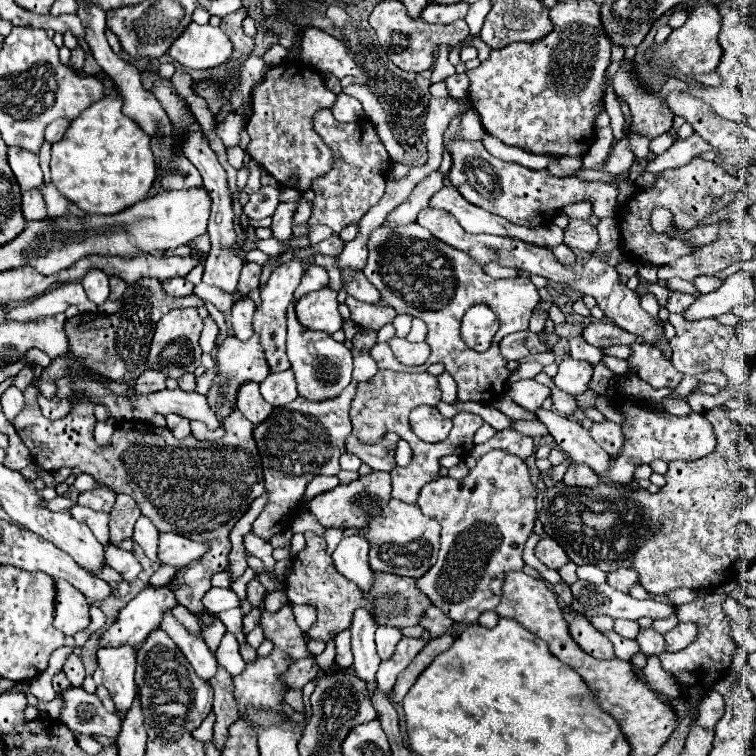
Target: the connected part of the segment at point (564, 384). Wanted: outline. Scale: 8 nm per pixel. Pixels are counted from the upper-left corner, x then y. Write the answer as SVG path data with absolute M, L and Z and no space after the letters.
M565 356L559 364L559 372L553 378L555 386L565 390L567 394L581 394L587 390L587 384L593 376L593 366L585 360L573 360L571 356Z

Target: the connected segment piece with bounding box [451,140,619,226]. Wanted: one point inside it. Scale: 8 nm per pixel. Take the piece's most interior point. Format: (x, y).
(520, 194)

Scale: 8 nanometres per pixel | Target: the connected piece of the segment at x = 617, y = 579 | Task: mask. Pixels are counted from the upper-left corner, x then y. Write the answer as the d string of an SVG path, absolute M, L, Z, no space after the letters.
M619 568L617 572L611 572L611 574L607 576L607 582L609 582L613 588L617 588L617 590L629 592L629 588L631 588L633 584L637 584L637 574L635 574L633 570L629 570L629 568Z

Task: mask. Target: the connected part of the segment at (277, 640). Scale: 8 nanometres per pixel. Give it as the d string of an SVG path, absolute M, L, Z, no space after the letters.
M283 606L277 614L263 614L261 616L265 638L269 638L275 648L287 652L293 660L299 658L313 658L307 652L307 644L303 640L303 630L297 626L291 606Z

